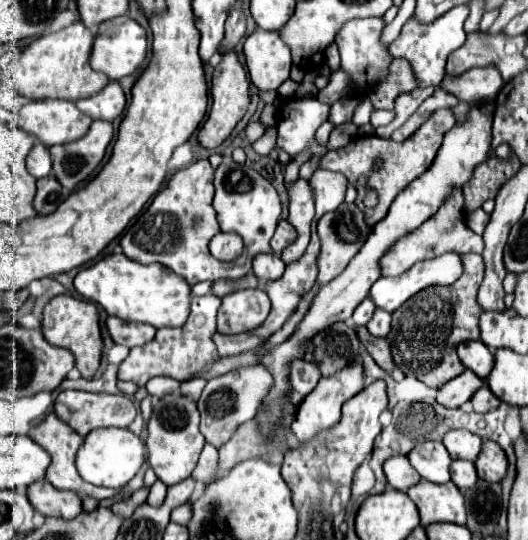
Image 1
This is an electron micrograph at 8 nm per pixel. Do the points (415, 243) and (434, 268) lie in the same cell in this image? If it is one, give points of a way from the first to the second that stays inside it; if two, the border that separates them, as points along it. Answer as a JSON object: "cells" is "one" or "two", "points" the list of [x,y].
{"cells":"two","points":[[381,276],[398,277],[398,275],[406,273],[417,262],[435,259],[444,253],[456,252],[463,254]]}

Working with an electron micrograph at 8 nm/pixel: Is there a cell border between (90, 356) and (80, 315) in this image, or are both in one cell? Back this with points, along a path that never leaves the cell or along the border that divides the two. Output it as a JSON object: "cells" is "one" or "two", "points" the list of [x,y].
{"cells":"one","points":[[86,343]]}

